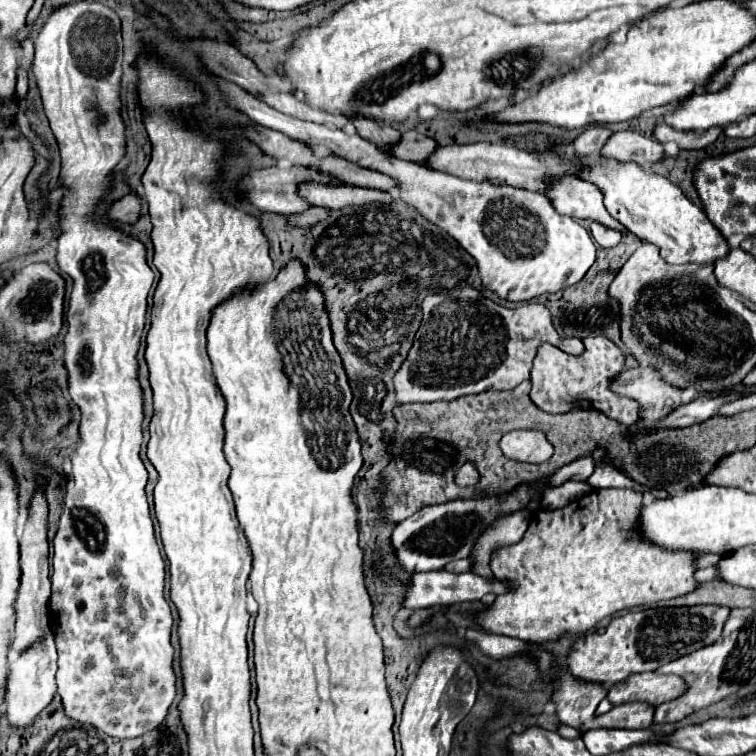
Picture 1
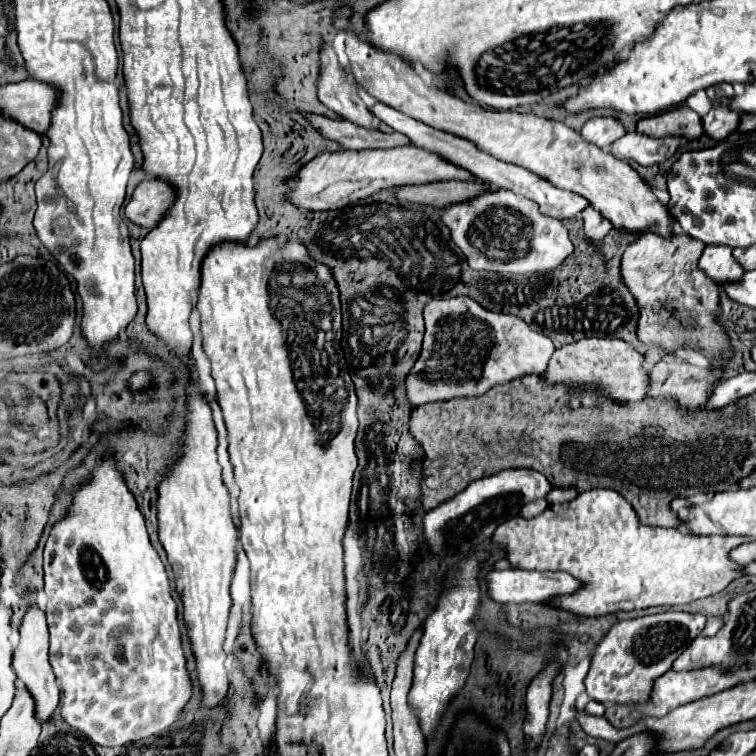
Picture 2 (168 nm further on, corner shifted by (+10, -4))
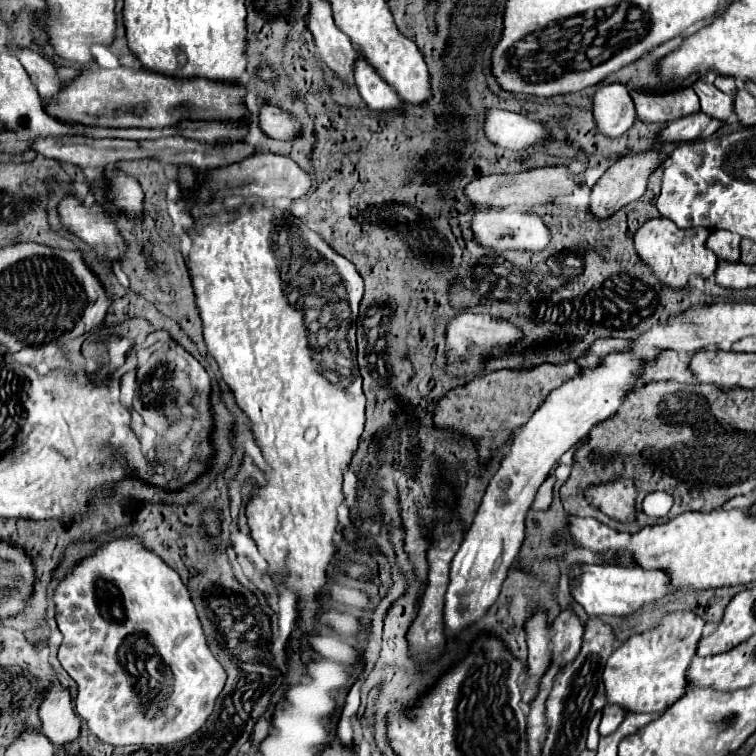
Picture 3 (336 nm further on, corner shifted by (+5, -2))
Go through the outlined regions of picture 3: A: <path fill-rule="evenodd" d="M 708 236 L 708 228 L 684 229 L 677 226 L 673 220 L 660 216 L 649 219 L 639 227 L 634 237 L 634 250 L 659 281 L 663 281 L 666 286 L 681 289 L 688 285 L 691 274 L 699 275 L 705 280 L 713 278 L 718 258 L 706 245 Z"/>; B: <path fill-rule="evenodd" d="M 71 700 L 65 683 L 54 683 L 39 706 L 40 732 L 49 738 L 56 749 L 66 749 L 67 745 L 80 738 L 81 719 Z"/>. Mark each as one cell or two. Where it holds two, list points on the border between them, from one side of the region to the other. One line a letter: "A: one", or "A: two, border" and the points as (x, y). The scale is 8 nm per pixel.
A: one
B: one

